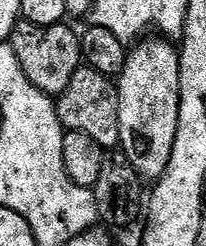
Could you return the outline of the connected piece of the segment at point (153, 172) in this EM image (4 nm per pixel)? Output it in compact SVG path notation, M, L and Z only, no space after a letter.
M140 40L126 54L123 70L117 77L121 127L119 145L142 180L154 183L165 175L173 155L173 143L177 139L181 67L179 49L171 46L174 44L170 40L147 40Z

